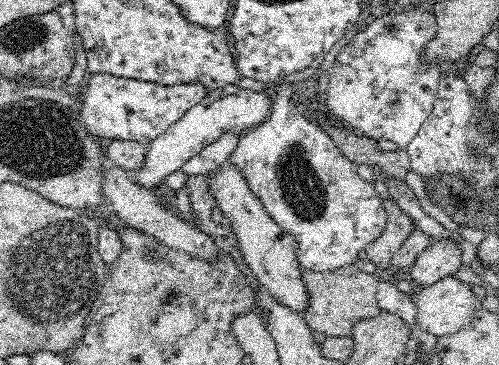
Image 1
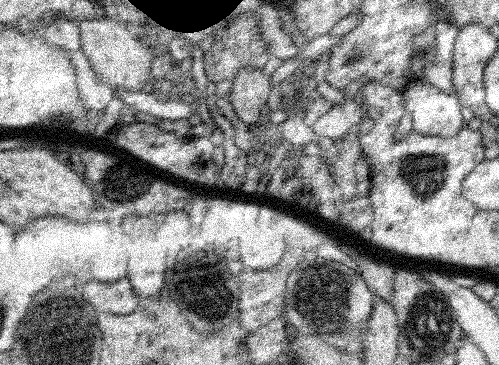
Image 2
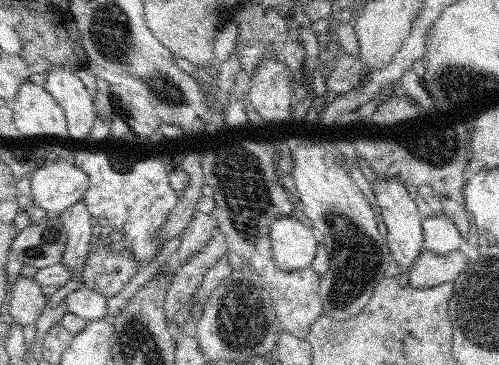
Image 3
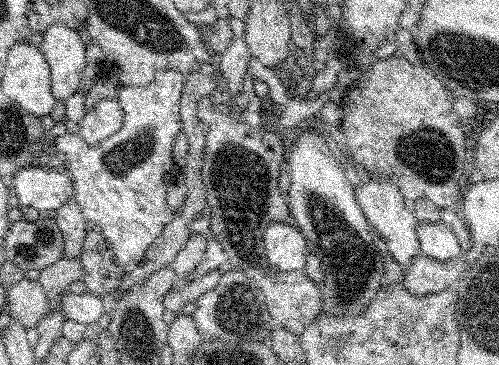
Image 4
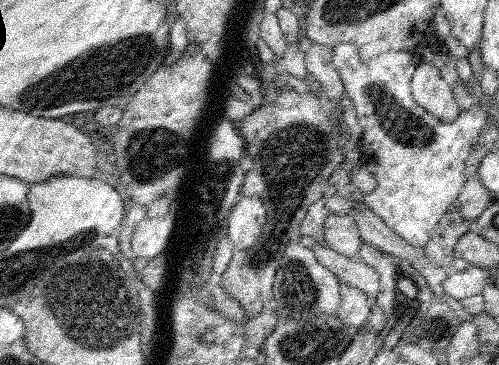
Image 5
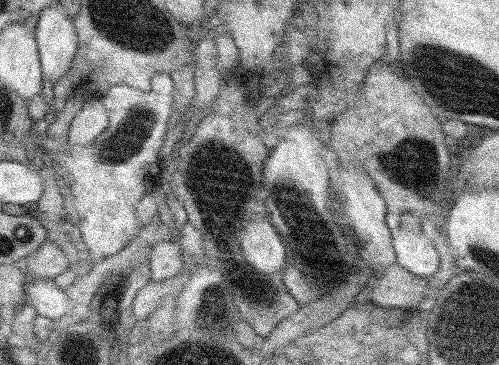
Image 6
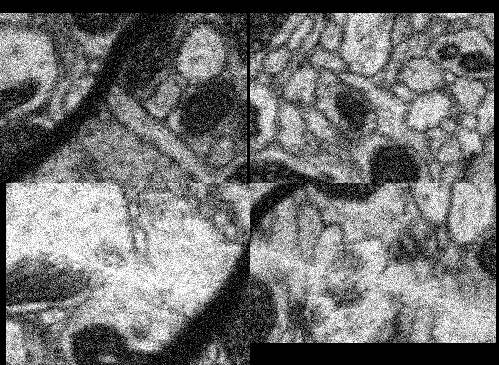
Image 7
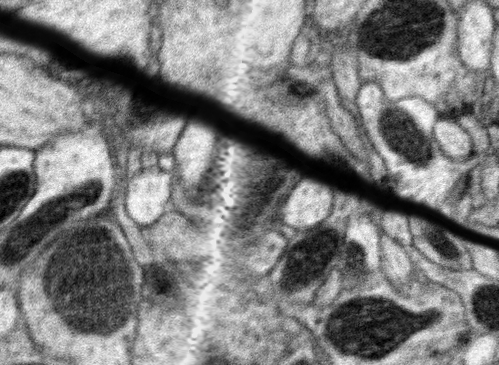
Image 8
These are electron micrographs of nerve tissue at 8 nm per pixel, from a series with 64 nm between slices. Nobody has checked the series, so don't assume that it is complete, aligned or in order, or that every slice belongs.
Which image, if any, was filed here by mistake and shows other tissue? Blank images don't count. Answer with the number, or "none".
1

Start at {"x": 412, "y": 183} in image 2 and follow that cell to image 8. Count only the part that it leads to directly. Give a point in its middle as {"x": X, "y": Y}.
{"x": 402, "y": 132}

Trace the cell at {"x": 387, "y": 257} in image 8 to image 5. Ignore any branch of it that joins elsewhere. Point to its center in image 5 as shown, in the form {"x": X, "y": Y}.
{"x": 353, "y": 311}

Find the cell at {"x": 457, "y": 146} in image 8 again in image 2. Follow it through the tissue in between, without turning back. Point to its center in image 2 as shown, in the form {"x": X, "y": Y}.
{"x": 431, "y": 111}

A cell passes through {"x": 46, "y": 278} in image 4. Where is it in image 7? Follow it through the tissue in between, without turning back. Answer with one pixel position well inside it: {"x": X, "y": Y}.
{"x": 421, "y": 74}

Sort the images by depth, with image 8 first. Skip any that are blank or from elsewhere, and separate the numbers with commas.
8, 7, 6, 5, 4, 3, 2

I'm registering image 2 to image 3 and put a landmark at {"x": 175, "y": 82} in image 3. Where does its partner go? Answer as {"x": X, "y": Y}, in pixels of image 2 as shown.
{"x": 348, "y": 45}

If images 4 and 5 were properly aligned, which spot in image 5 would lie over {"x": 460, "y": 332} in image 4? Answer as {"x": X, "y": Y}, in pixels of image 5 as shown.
{"x": 138, "y": 333}

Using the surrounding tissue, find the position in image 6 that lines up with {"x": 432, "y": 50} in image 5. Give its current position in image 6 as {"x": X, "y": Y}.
{"x": 86, "y": 86}

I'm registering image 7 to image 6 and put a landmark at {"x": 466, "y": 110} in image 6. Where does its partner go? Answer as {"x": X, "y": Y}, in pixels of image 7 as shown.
{"x": 42, "y": 298}

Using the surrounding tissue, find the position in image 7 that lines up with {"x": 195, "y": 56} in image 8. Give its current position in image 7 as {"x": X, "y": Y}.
{"x": 189, "y": 263}

